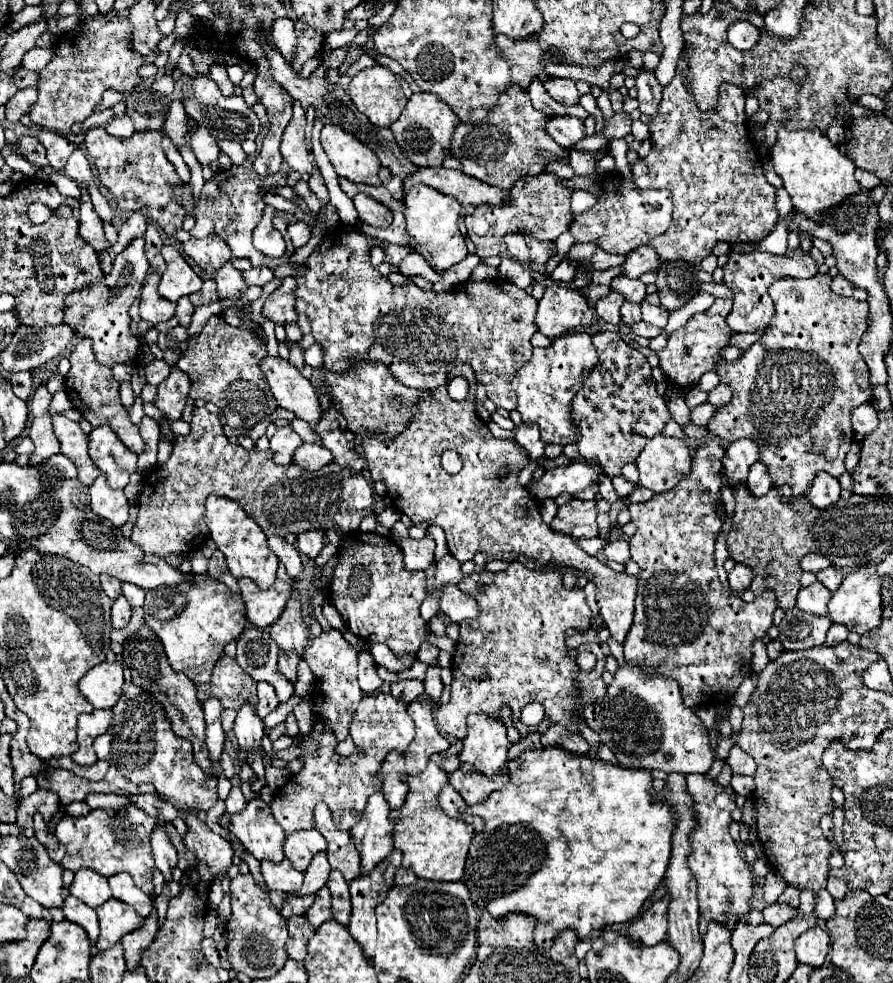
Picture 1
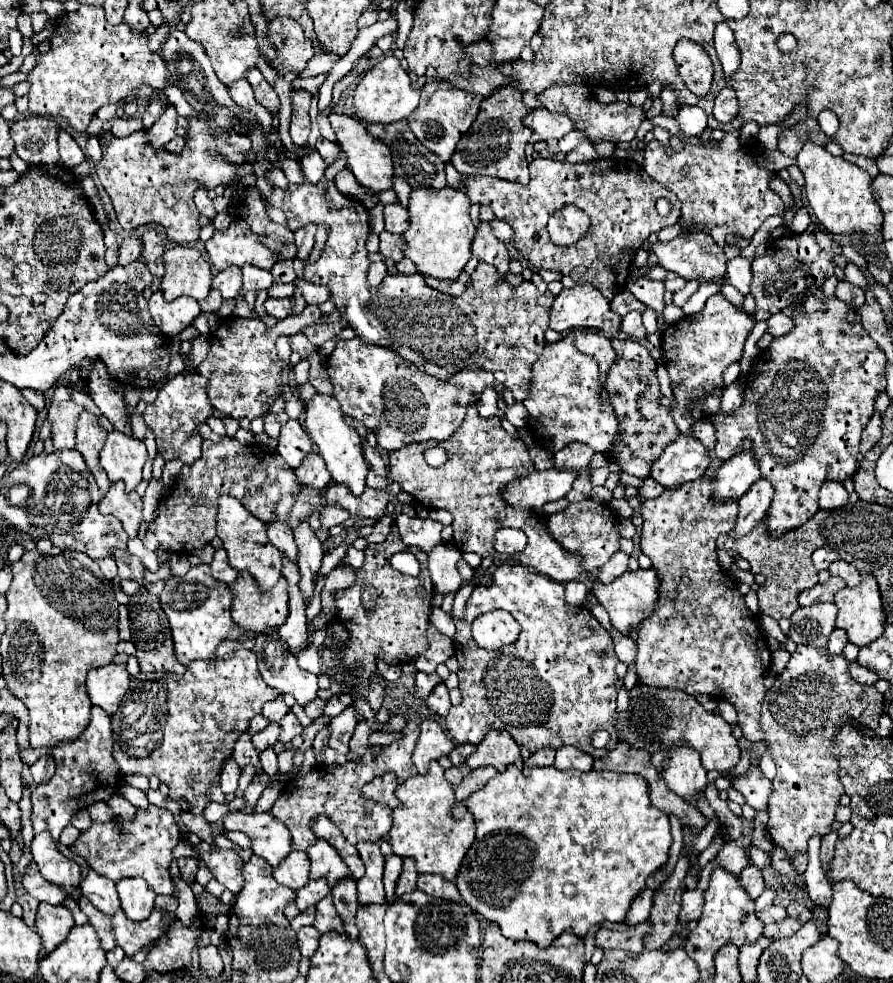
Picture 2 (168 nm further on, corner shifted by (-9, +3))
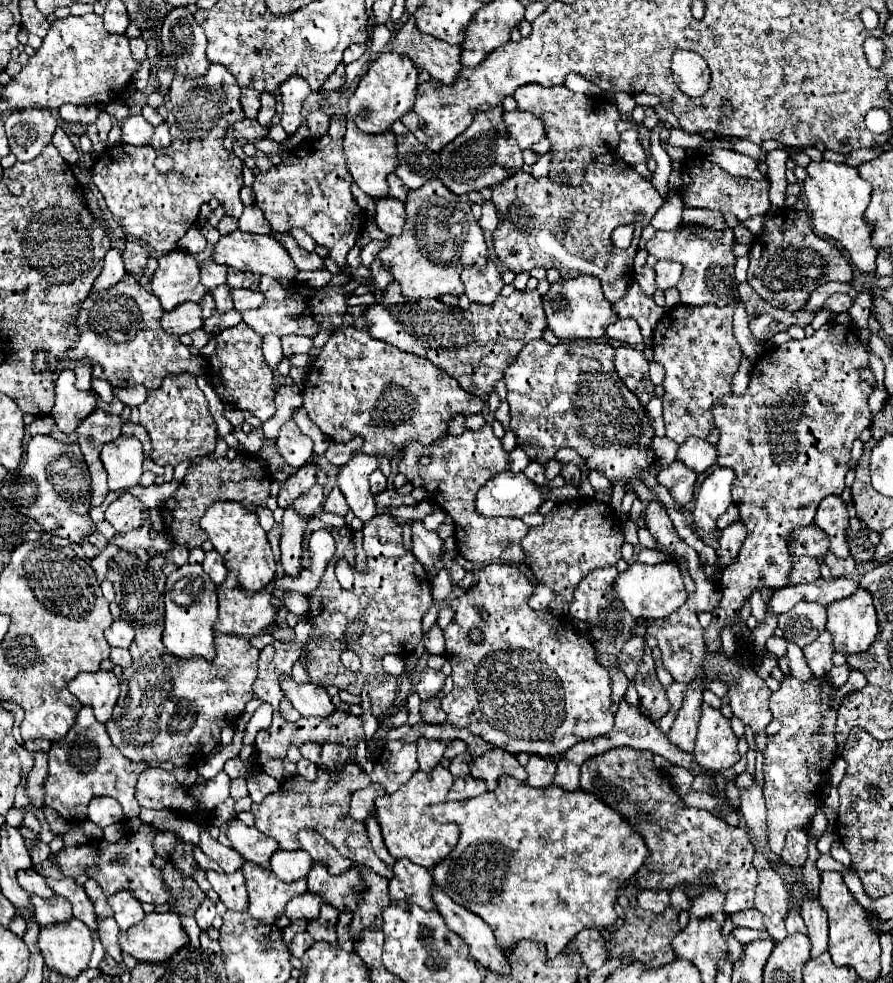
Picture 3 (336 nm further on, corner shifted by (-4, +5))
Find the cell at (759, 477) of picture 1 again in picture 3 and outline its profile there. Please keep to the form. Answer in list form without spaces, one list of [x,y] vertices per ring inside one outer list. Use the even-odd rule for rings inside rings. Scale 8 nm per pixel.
[[[742,520],[732,522],[728,528],[722,530],[720,548],[718,548],[718,556],[720,556],[718,564],[720,564],[722,568],[726,568],[726,566],[728,566],[728,564],[738,556],[740,546],[742,546],[746,534],[748,534],[748,532],[746,532],[746,526],[744,526]]]

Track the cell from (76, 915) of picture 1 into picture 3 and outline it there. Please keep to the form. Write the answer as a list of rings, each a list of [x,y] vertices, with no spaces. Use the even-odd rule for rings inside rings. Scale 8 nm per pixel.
[[[96,918],[96,922],[98,922],[98,936],[100,936],[100,942],[106,954],[114,958],[116,962],[120,962],[122,960],[122,950],[118,946],[120,928],[116,926],[116,920],[114,918]]]

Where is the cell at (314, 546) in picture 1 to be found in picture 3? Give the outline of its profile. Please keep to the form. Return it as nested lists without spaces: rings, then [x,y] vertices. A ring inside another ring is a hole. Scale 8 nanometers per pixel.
[[[334,486],[332,492],[326,496],[326,500],[324,500],[324,510],[326,510],[326,512],[340,514],[340,516],[346,516],[346,512],[348,512],[348,504],[346,504],[344,494],[340,494],[340,490],[338,490],[336,486]]]

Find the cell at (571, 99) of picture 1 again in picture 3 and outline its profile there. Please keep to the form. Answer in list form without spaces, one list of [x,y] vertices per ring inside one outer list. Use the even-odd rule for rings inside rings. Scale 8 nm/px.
[[[524,84],[514,92],[516,104],[520,110],[528,110],[544,118],[546,136],[552,142],[554,160],[550,166],[550,176],[558,182],[578,186],[582,182],[582,172],[588,162],[592,162],[600,154],[614,152],[620,136],[616,124],[622,120],[622,114],[612,102],[594,102],[584,94],[570,92],[566,86],[544,88],[536,84]]]

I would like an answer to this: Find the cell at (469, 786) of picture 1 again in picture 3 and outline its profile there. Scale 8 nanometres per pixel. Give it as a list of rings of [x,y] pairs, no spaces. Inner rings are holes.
[[[468,776],[468,778],[458,778],[458,780],[454,780],[454,786],[452,786],[450,794],[448,794],[448,800],[474,798],[476,794],[482,794],[482,792],[486,792],[486,790],[488,790],[488,788],[486,788],[484,780],[480,780],[480,778],[472,778],[472,776]]]

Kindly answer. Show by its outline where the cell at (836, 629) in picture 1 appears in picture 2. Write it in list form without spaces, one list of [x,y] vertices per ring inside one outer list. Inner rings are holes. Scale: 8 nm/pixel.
[[[837,628],[837,630],[831,634],[829,642],[827,642],[827,652],[829,652],[829,656],[839,656],[839,654],[843,652],[845,644],[847,644],[847,636],[845,636],[843,630]]]

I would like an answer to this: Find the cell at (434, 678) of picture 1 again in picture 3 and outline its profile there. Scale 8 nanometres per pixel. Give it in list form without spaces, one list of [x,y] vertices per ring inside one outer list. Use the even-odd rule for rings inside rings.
[[[432,698],[432,700],[422,702],[420,714],[422,714],[422,720],[430,722],[430,724],[442,724],[446,718],[446,714],[440,708],[440,698]]]

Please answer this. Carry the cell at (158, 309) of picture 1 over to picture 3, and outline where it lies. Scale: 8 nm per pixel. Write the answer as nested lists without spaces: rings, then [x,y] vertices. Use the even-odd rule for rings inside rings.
[[[182,302],[174,310],[164,312],[160,318],[160,326],[168,334],[176,334],[176,336],[190,334],[190,332],[202,328],[202,324],[204,324],[202,310],[194,302]]]

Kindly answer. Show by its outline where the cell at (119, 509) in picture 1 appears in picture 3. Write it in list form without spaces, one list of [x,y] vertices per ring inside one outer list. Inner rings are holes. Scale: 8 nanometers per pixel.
[[[124,492],[118,500],[114,500],[106,508],[106,520],[116,528],[116,532],[126,534],[142,524],[140,510],[142,510],[142,502],[136,496]]]

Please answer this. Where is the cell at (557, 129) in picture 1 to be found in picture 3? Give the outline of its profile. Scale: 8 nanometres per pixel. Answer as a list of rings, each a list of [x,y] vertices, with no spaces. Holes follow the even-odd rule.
[[[524,110],[504,112],[504,124],[508,128],[510,138],[514,138],[522,150],[546,138],[544,120],[532,112],[524,112]]]

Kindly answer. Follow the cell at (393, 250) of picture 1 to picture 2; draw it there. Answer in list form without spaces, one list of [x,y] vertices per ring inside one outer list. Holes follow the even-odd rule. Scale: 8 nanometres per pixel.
[[[381,232],[379,238],[381,238],[379,252],[391,262],[399,262],[403,258],[403,238],[397,234],[389,234],[389,232]]]

